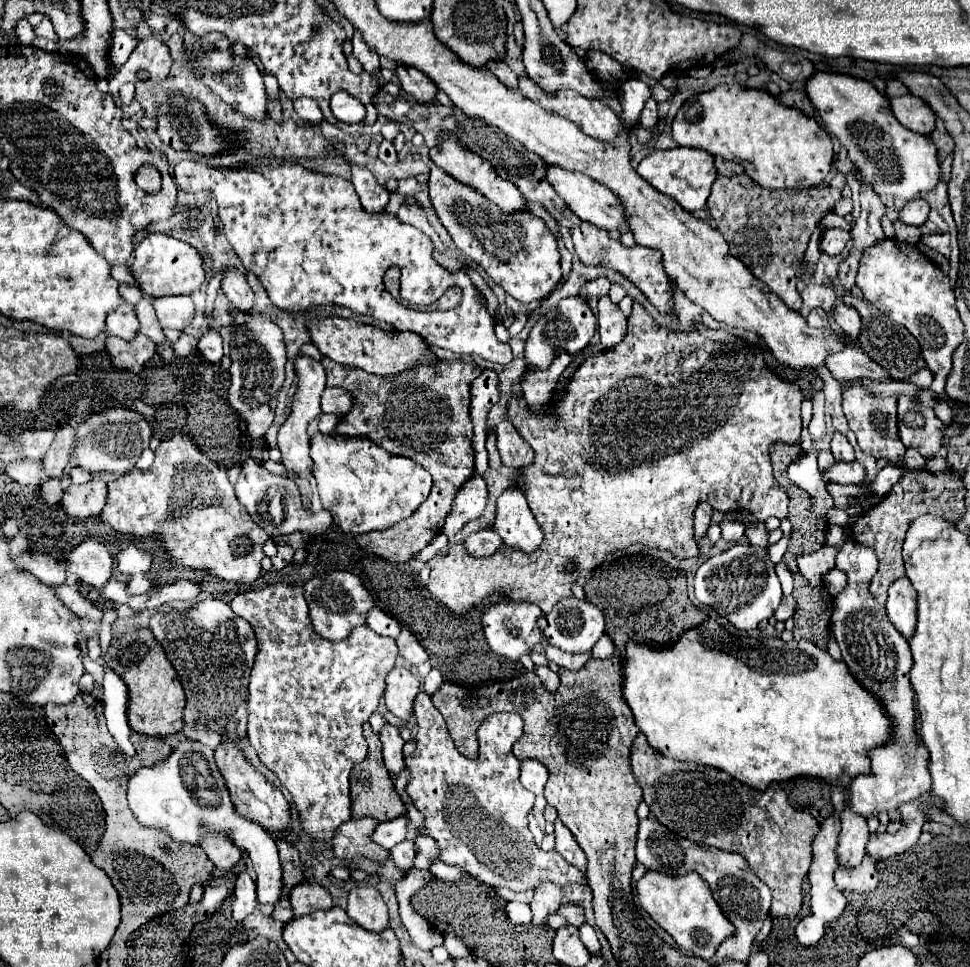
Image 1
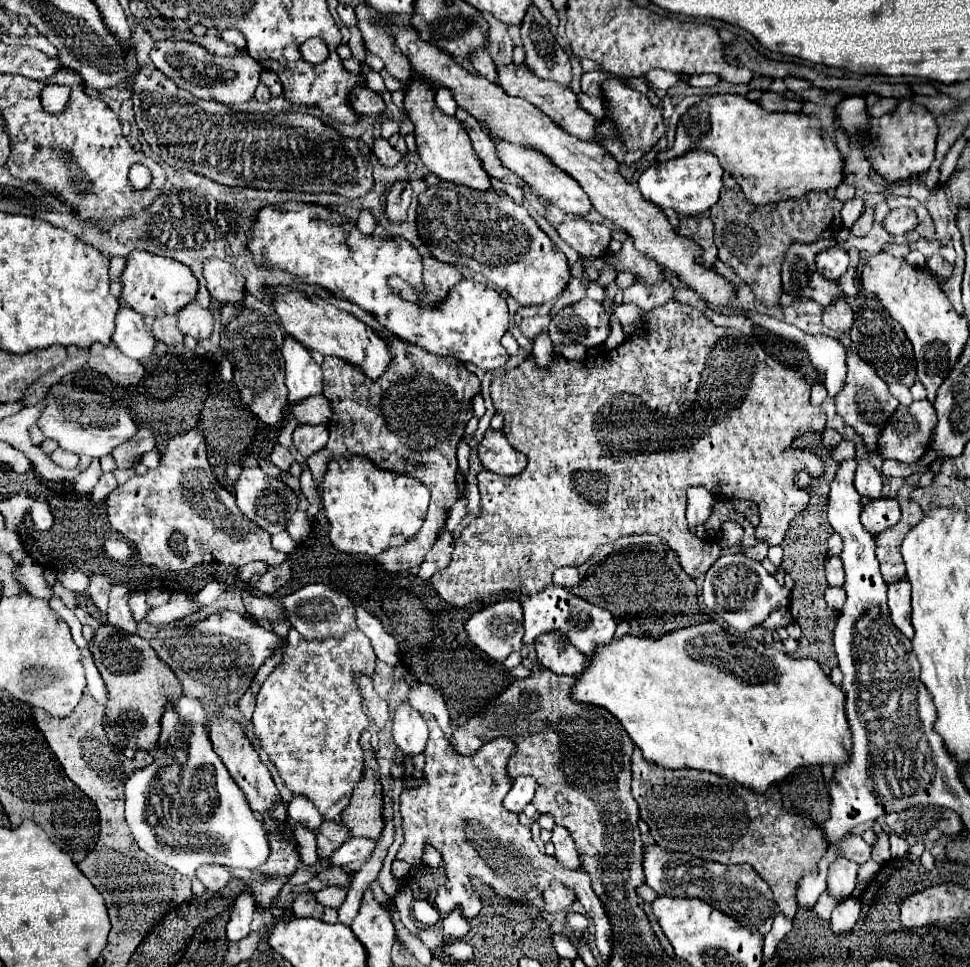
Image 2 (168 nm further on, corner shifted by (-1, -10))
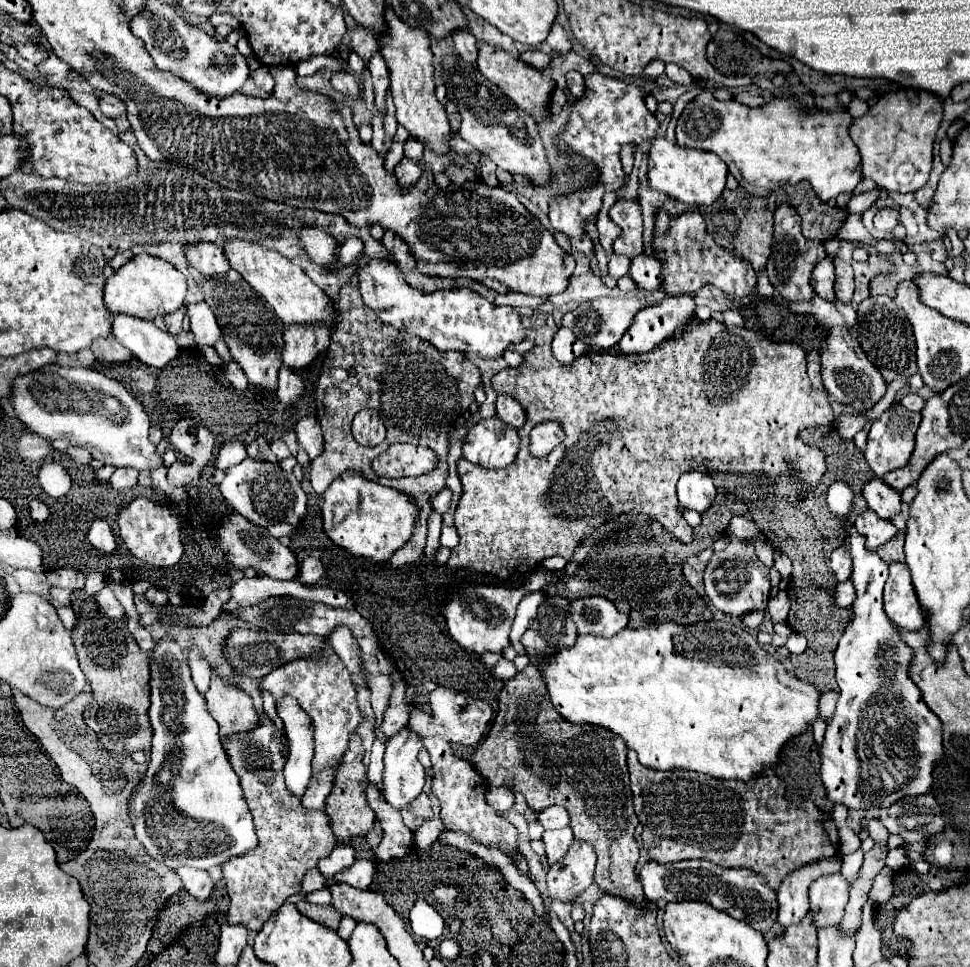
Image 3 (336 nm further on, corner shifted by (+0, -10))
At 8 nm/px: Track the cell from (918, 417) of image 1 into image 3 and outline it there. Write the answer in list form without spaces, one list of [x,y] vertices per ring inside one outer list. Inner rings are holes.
[[[893,405],[879,419],[873,421],[869,437],[867,437],[865,459],[877,477],[883,477],[887,471],[893,471],[893,469],[907,465],[911,451],[913,451],[913,445],[915,445],[915,431],[919,427],[919,421],[921,421],[921,413],[907,411],[901,405]]]

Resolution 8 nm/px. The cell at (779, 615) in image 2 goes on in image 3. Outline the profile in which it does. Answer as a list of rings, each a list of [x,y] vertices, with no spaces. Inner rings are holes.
[[[751,611],[751,613],[743,615],[741,621],[743,621],[743,625],[749,627],[749,629],[759,629],[759,625],[761,625],[761,621],[763,621],[763,611],[761,611],[761,613],[759,613],[759,611]]]

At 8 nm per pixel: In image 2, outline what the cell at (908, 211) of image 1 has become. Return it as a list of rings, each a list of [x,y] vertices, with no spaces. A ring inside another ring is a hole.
[[[908,207],[894,209],[884,219],[884,229],[890,235],[906,235],[906,233],[914,231],[916,227],[918,227],[918,215],[914,209],[908,209]]]

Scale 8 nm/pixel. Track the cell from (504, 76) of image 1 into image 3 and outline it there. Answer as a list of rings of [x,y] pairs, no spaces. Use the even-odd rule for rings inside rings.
[[[455,29],[455,31],[451,31],[451,39],[453,39],[453,45],[455,45],[457,53],[467,63],[475,63],[475,59],[477,59],[477,41],[475,41],[475,37],[467,29]]]

